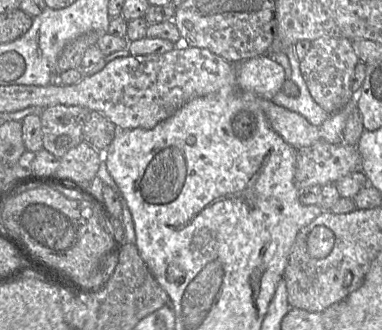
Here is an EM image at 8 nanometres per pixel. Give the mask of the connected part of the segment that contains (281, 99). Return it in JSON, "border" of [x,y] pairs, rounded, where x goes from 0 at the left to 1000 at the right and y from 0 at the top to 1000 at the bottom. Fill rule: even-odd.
{"border":[[[770,139],[741,152],[762,200],[762,245],[780,264],[777,291],[757,291],[730,276],[709,306],[759,336],[783,342],[809,373],[835,385],[861,352],[817,297],[785,215],[785,179],[772,164]]]}

